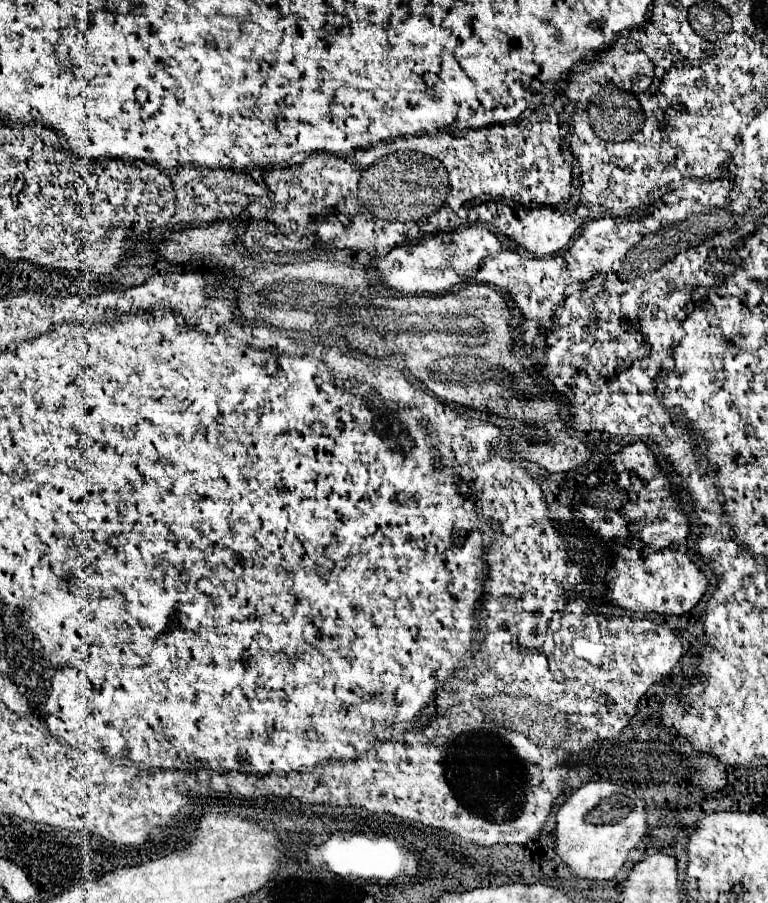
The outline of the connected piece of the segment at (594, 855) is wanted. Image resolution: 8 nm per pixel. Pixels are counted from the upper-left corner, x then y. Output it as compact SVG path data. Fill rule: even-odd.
M589 782L573 792L557 810L555 850L557 856L581 878L611 880L623 868L629 852L647 834L645 800L625 796L623 784Z

